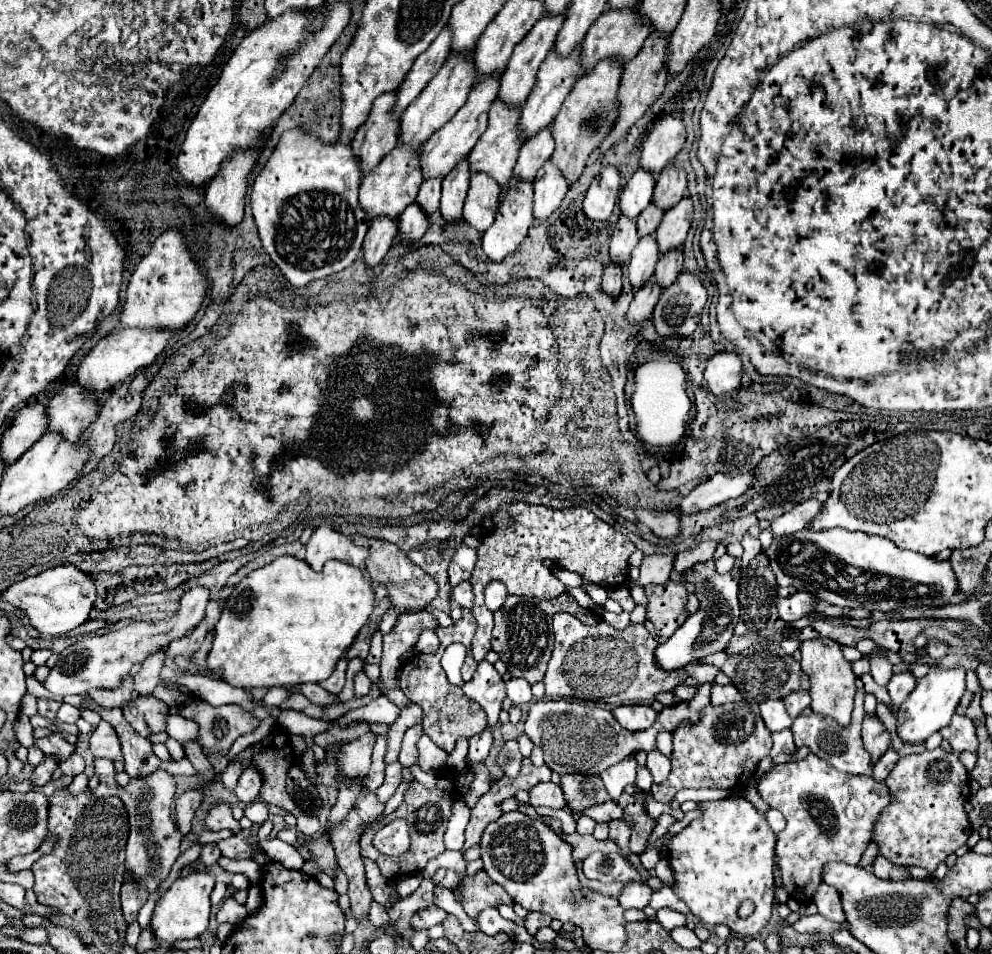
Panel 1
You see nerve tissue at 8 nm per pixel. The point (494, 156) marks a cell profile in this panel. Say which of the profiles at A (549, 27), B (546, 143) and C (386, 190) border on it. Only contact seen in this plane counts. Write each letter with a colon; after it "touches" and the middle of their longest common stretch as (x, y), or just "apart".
A: touches (507, 104)
B: touches (515, 161)
C: apart

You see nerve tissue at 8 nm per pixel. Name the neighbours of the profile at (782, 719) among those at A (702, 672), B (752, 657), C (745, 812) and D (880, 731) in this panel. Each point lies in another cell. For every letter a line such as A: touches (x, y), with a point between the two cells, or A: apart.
A: apart
B: touches (770, 699)
C: apart
D: apart

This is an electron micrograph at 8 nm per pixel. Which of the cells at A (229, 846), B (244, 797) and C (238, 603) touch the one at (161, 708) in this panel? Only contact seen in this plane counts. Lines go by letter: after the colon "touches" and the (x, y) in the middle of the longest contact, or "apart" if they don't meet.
A: apart
B: apart
C: apart

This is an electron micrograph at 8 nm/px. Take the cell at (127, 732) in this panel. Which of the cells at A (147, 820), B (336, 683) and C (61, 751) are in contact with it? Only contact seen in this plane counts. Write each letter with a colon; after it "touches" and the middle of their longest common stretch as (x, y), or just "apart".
A: touches (152, 774)
B: apart
C: apart

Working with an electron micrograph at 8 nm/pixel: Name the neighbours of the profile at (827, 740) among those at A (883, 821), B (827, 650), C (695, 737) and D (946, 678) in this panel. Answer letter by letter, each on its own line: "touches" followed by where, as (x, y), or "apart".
A: apart
B: touches (835, 720)
C: apart
D: apart

